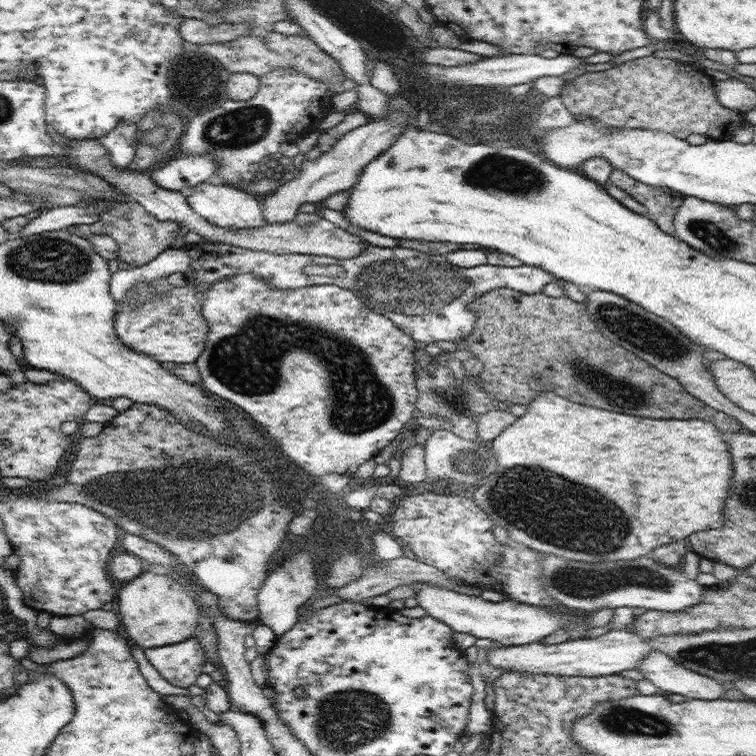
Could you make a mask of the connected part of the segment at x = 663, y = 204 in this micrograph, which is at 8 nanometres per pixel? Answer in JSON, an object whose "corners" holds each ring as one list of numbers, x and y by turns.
{"corners":[[613,169,609,182,643,204,648,212,647,217,655,222,660,230,670,236,676,236,673,222,685,195,673,191,670,187,650,186,638,182,618,169]]}

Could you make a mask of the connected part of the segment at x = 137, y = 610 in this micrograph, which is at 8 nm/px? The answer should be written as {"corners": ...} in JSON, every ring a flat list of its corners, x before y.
{"corners":[[147,568,121,589,116,594,116,605,120,605,119,618,122,620,123,634,140,648,178,644,192,638,197,630,200,606,196,606,194,598,186,594,186,586,182,586,175,575]]}

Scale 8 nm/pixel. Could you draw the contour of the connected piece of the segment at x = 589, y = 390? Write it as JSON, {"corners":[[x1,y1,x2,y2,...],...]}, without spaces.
{"corners":[[504,287,486,292,478,300,474,300,472,309,476,311,476,324,470,336,466,338,465,349,472,352,472,357,483,364,483,371,477,376,479,384,498,400,529,405,538,392,548,390,566,400,586,406,598,406,620,414,652,416,666,420,702,418,702,420,712,420,722,432,740,432,743,428,733,416,708,406,696,396,686,392,674,377,660,372,659,368,604,336,596,328,596,323,590,319,586,302,576,302,566,295,552,297,542,292,524,294]]}

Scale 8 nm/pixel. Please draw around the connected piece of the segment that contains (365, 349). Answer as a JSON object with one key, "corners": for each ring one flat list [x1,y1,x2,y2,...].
{"corners":[[248,273,216,280,206,293,201,295,201,300,202,315,208,321,208,338,206,338,204,350,195,362,202,384,215,398,229,400,245,410,261,431,268,432,270,440,278,444,278,448,286,454,286,458,308,474,321,478,331,473,355,476,357,469,366,461,374,459,382,448,390,445,391,441,400,434,404,424,412,419,418,400,414,366,416,341,400,330,392,319,364,305,364,301,352,290,332,284,280,290,280,288,270,288,260,276]]}

